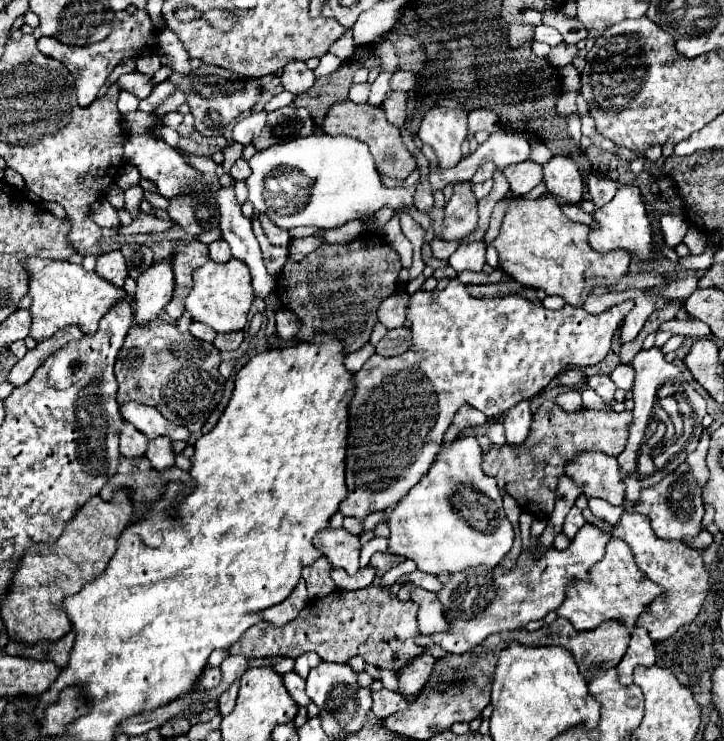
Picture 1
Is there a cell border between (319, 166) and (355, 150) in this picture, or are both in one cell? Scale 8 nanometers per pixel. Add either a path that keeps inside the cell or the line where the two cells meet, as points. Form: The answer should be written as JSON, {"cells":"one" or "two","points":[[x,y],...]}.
{"cells":"one","points":[[337,158]]}

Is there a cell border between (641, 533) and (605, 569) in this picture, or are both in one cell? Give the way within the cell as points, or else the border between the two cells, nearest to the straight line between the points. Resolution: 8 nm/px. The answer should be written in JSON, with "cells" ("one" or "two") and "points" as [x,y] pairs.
{"cells":"two","points":[[621,539],[624,539],[631,548],[635,563],[642,569],[645,577],[653,581],[653,583],[660,585],[662,590]]}

